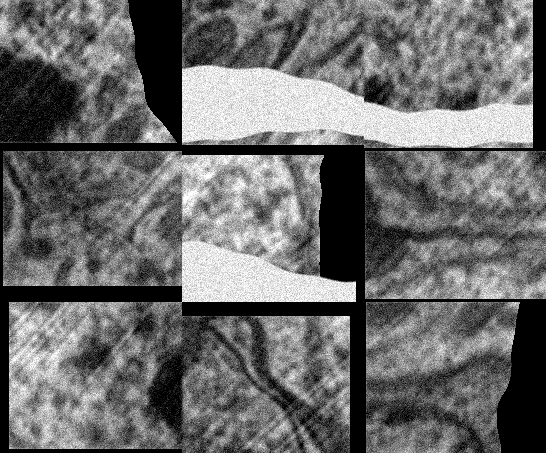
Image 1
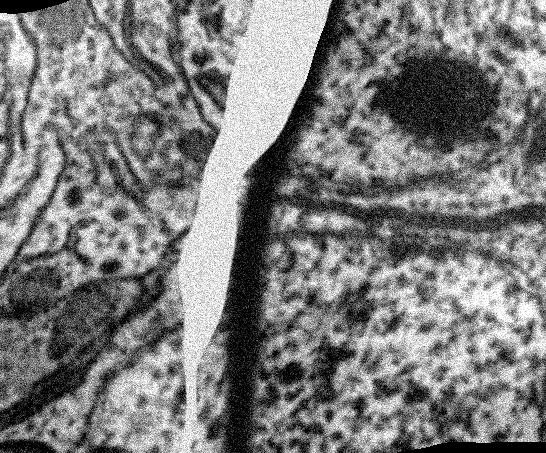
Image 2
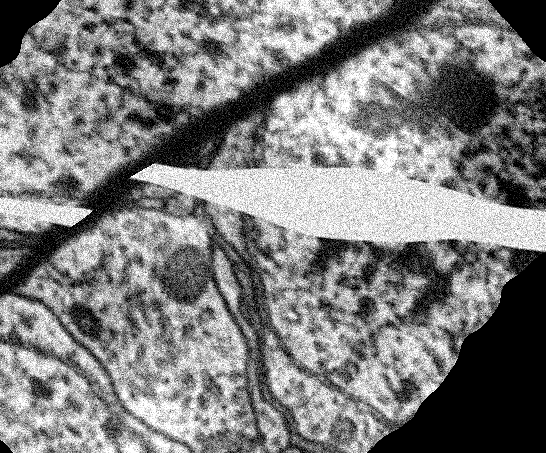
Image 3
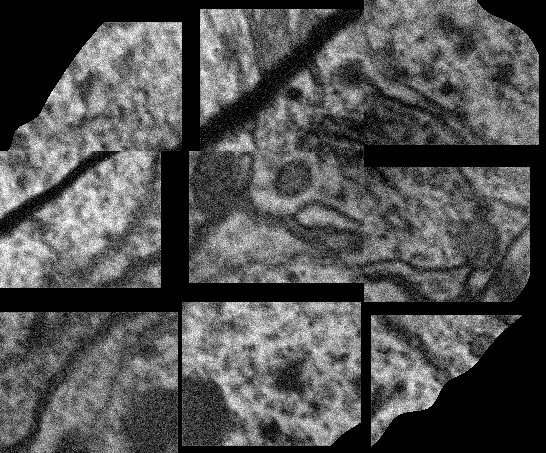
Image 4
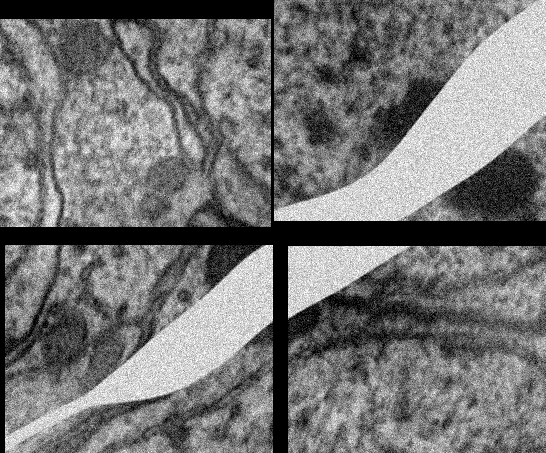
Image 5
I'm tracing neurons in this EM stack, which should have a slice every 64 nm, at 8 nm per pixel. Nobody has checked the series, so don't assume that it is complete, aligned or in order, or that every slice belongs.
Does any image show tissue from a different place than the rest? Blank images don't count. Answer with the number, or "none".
none

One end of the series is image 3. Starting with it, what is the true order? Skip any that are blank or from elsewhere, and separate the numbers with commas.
3, 5, 2, 1, 4

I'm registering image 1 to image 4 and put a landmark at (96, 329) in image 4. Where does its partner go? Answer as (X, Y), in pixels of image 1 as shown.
(539, 237)

